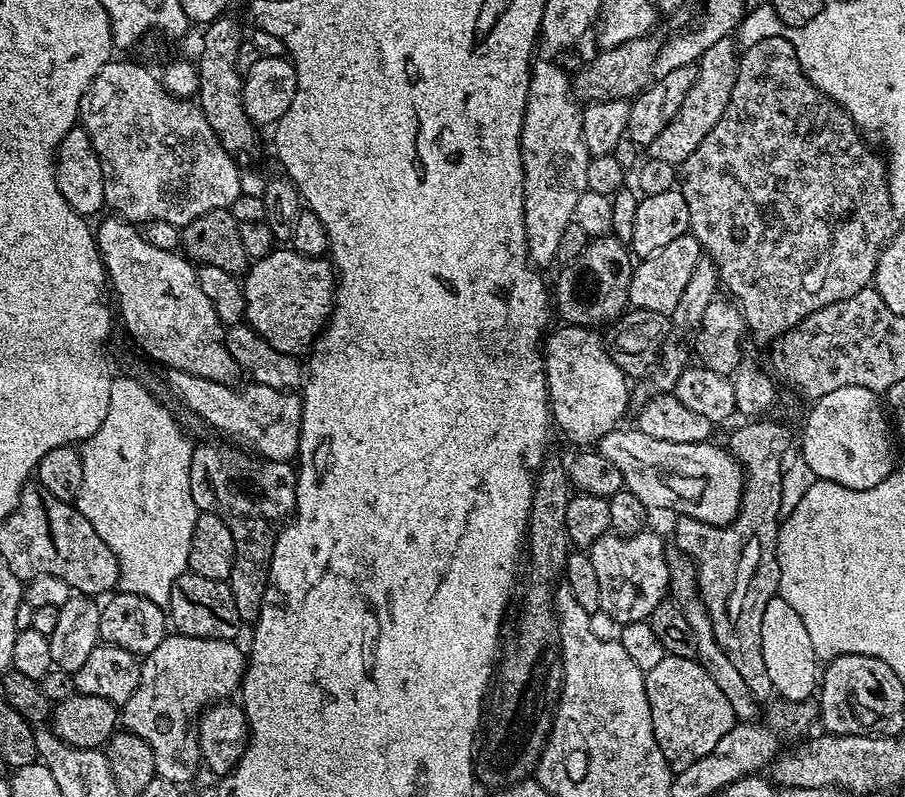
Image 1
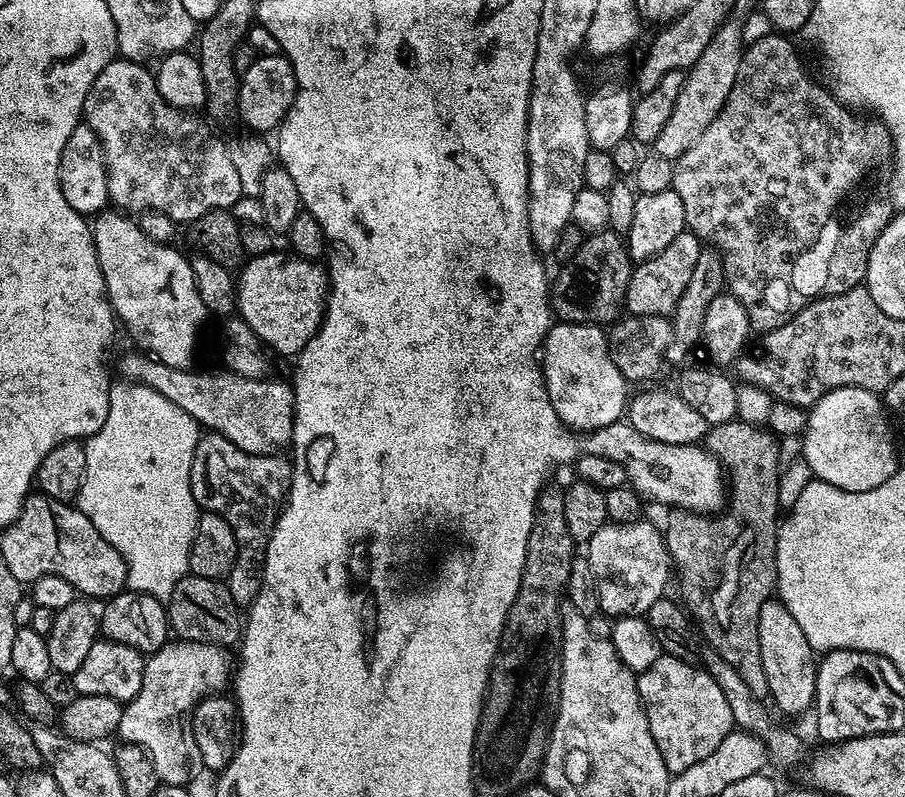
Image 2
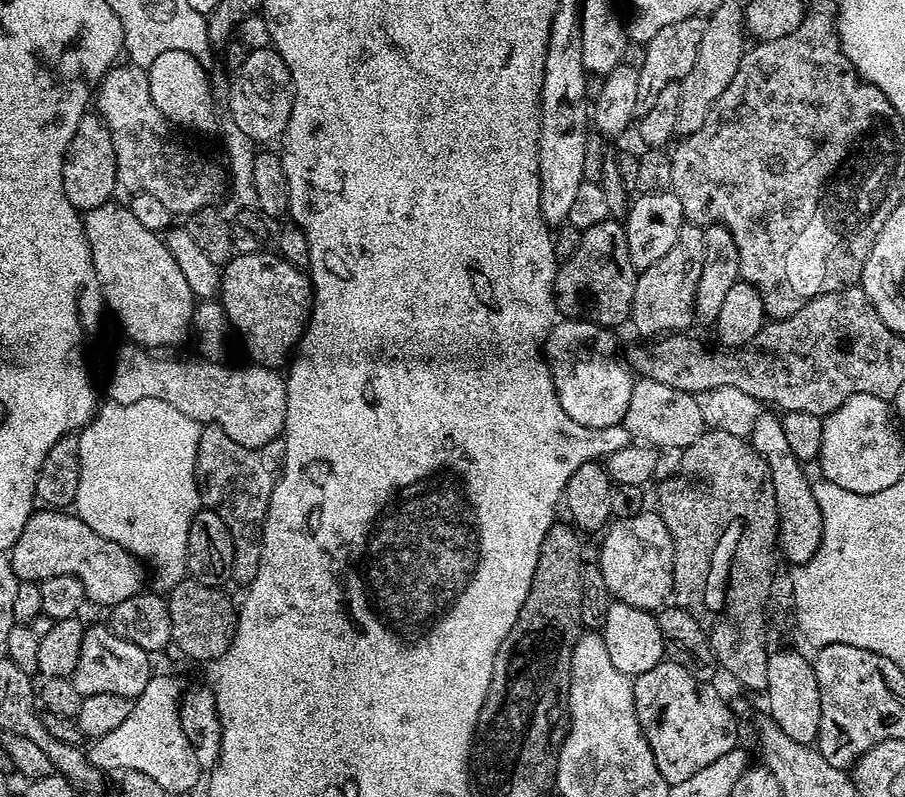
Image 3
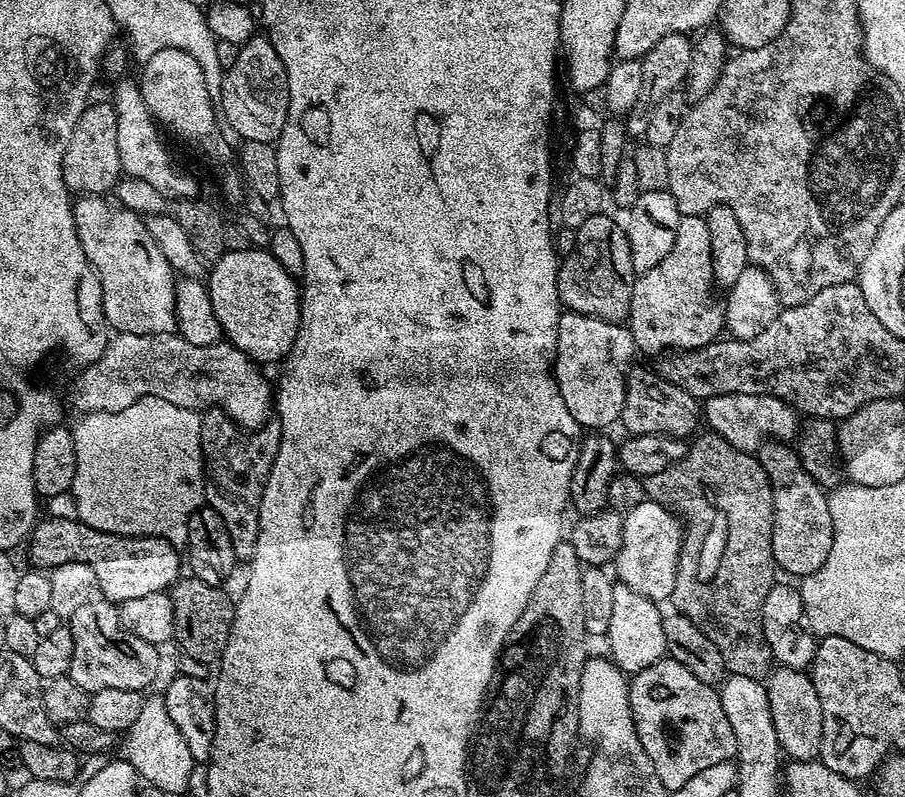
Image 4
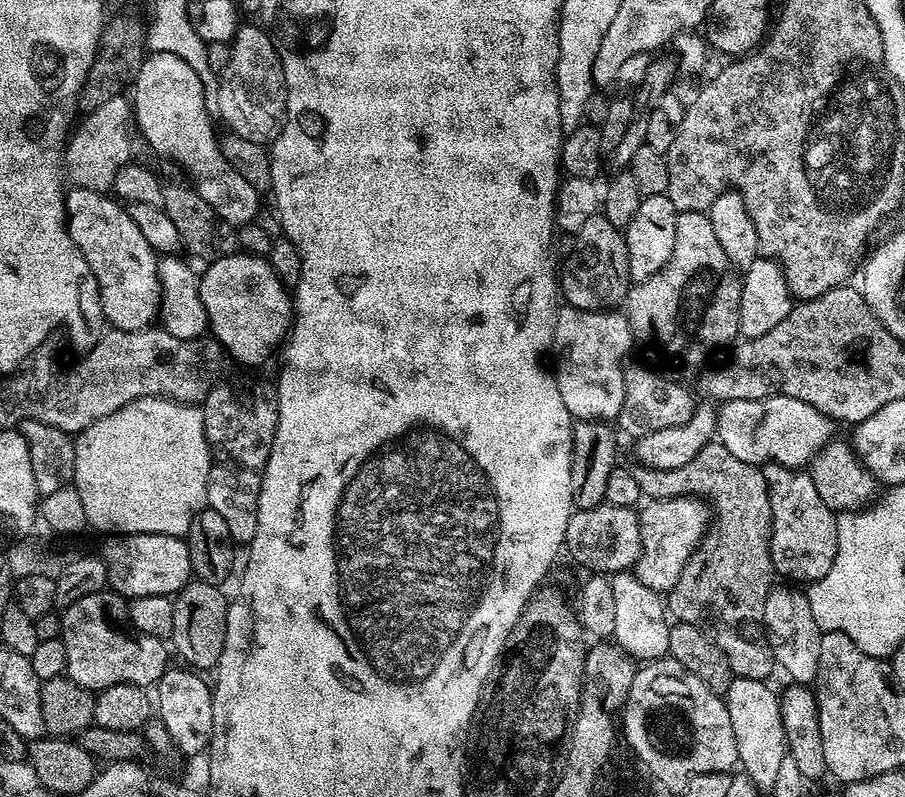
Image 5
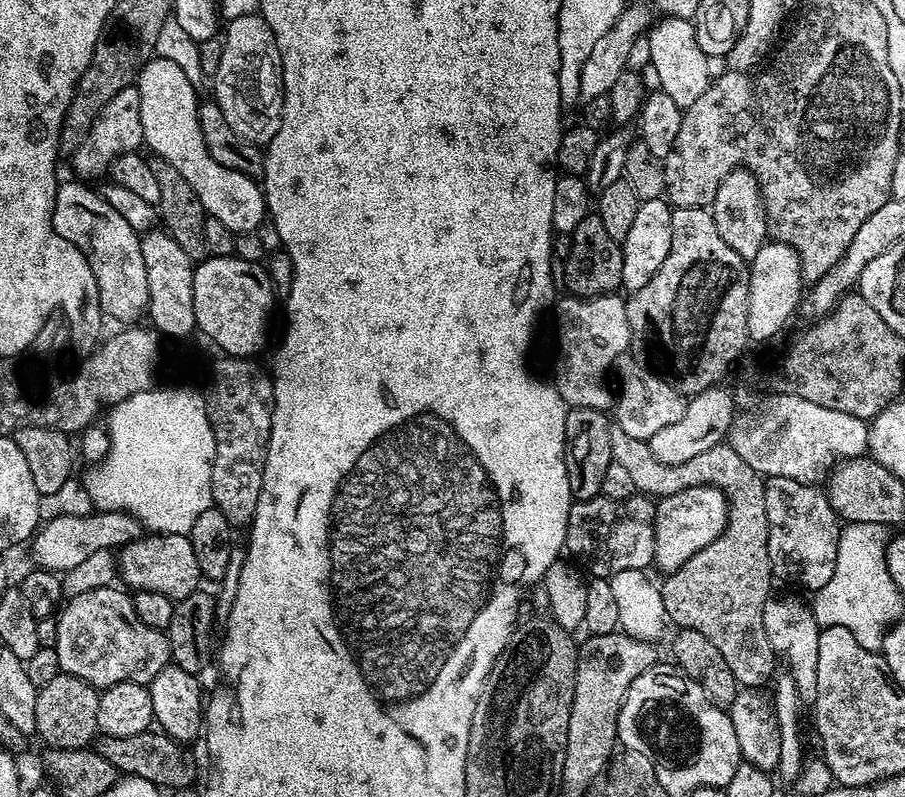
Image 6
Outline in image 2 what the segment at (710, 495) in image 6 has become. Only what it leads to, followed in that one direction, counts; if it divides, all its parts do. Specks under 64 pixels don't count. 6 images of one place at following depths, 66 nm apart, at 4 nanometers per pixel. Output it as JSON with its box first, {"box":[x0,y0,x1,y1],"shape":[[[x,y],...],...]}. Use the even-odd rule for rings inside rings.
{"box":[586,518,672,618],"shape":[[[641,518],[632,523],[613,524],[611,522],[604,524],[599,528],[598,533],[591,536],[586,542],[586,558],[591,564],[596,576],[596,585],[598,586],[600,612],[611,618],[622,616],[647,615],[647,612],[654,602],[663,599],[668,580],[669,584],[672,578],[671,560],[669,558],[668,547],[665,544],[663,531],[646,522],[647,519]]]}

